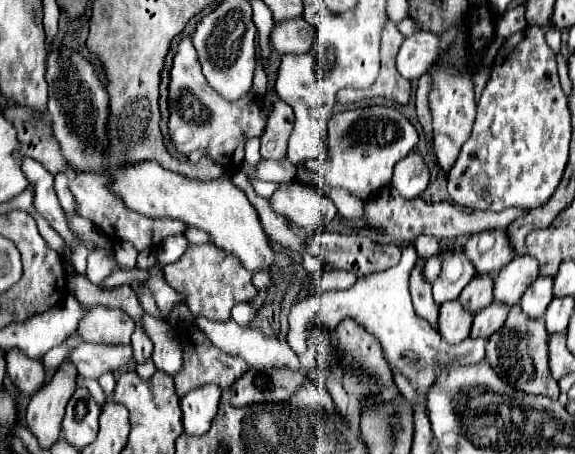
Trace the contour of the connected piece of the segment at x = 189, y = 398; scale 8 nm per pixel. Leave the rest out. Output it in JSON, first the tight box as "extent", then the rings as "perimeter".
{"extent":[181,384,221,436],"perimeter":[[[213,384],[193,388],[181,398],[183,430],[189,436],[201,436],[209,430],[213,416],[217,414],[221,390]]]}

